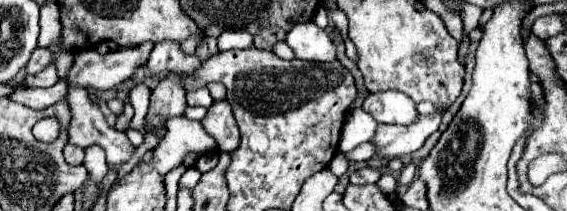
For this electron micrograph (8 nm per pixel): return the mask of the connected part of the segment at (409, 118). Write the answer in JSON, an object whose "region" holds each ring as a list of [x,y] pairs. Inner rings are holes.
{"region":[[[398,90],[368,94],[362,104],[362,110],[368,112],[380,124],[412,124],[418,116],[412,98],[400,94]]]}

